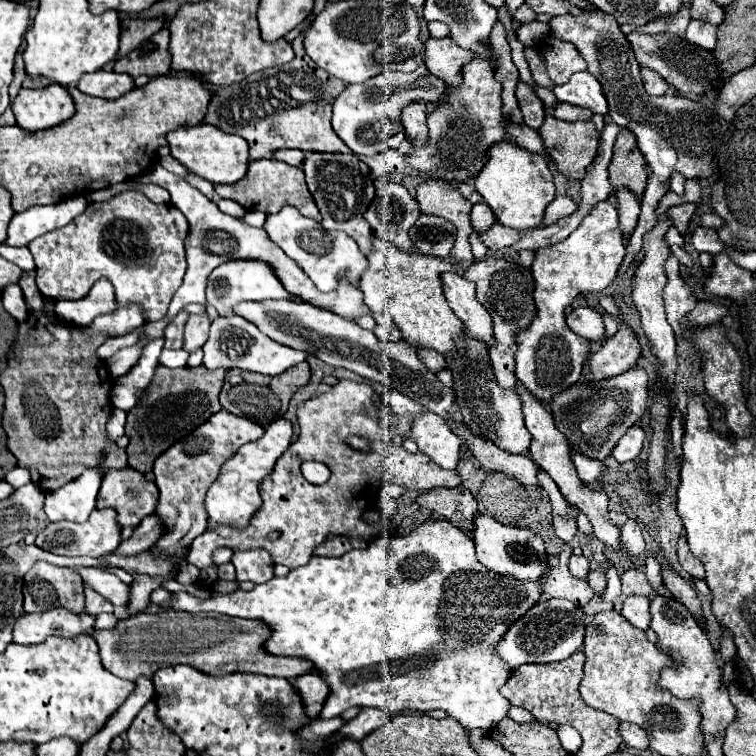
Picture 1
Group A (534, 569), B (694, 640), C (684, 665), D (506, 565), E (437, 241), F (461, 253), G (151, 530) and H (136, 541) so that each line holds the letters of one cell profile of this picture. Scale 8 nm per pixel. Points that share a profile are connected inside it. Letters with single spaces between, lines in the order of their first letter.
A D
B C
E
F
G H

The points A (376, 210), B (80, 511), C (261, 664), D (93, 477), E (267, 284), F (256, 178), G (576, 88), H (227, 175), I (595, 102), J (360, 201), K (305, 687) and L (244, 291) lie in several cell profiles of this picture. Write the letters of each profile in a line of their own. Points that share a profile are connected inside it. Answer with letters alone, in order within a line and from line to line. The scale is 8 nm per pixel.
A
B D
C
E L
F
G I
H
J
K

